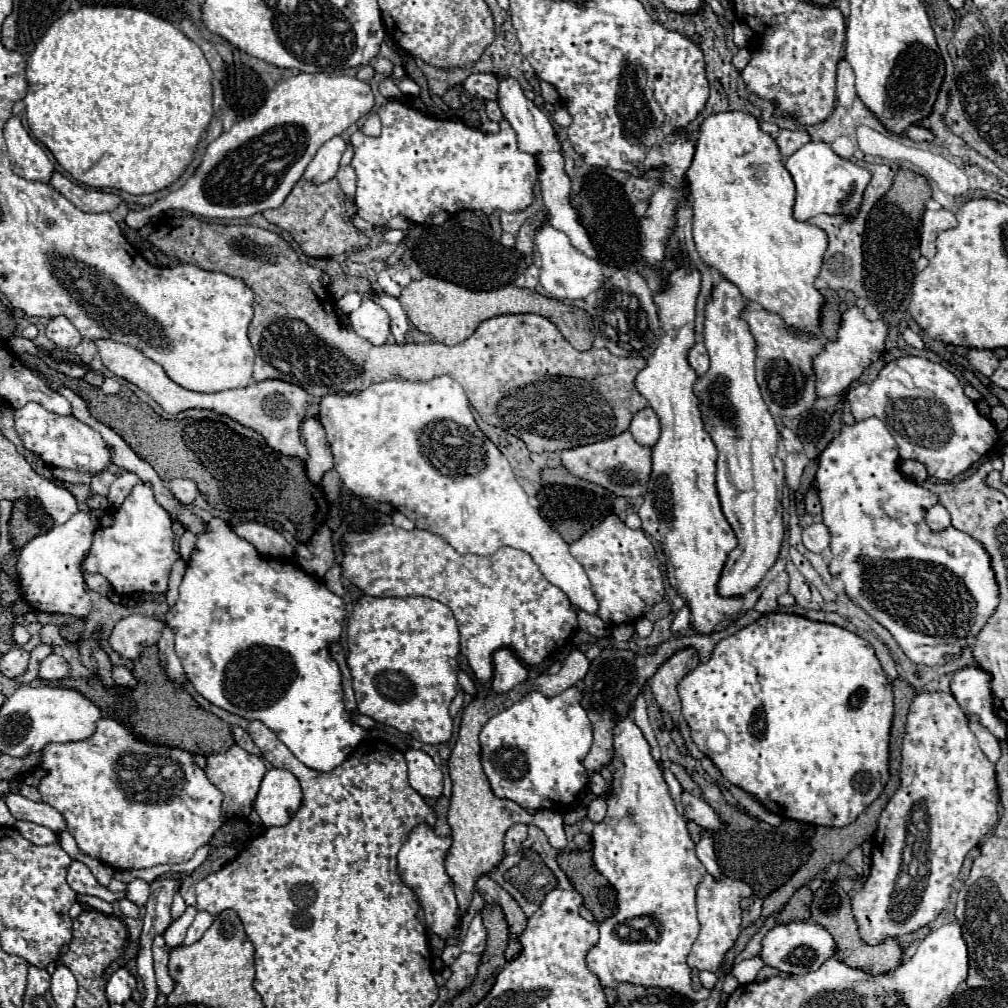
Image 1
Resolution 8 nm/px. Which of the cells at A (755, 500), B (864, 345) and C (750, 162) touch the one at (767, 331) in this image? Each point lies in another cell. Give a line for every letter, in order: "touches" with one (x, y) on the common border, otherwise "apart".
A: touches (755, 361)
B: touches (814, 369)
C: touches (782, 318)

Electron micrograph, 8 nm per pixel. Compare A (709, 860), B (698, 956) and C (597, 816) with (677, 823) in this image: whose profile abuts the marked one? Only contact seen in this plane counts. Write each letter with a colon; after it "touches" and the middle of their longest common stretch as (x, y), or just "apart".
A: touches (698, 858)
B: touches (698, 922)
C: touches (606, 810)

